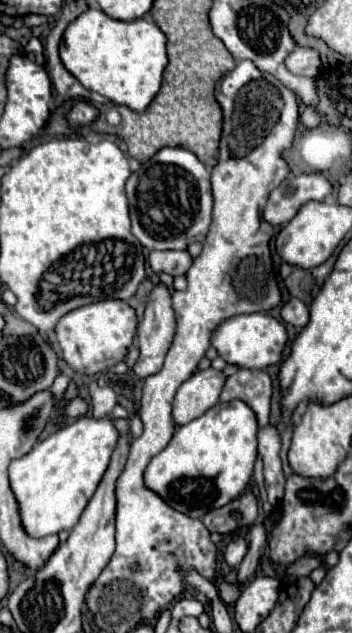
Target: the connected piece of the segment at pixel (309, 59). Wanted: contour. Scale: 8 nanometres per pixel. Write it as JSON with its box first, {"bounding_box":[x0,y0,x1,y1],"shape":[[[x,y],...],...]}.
{"bounding_box":[285,47,321,77],"shape":[[[297,47],[285,59],[285,65],[293,75],[315,77],[321,71],[321,57],[319,57],[319,51],[311,49],[311,47]]]}

